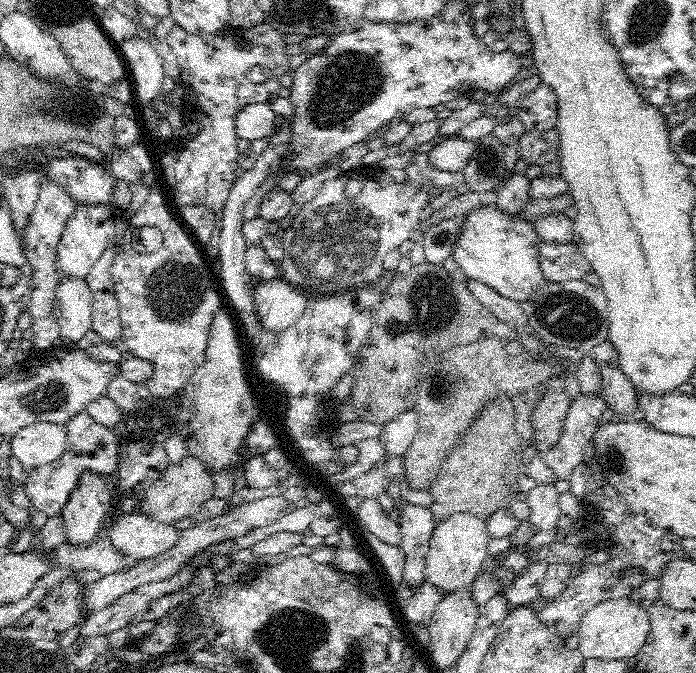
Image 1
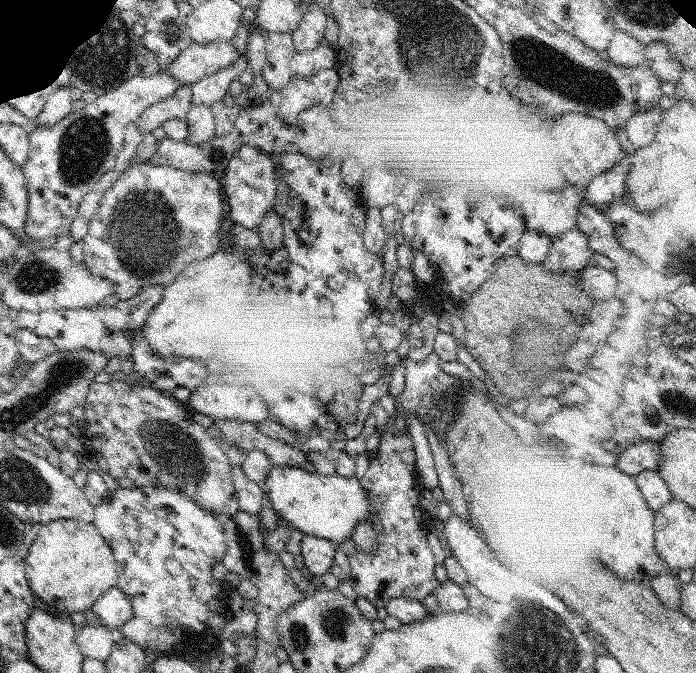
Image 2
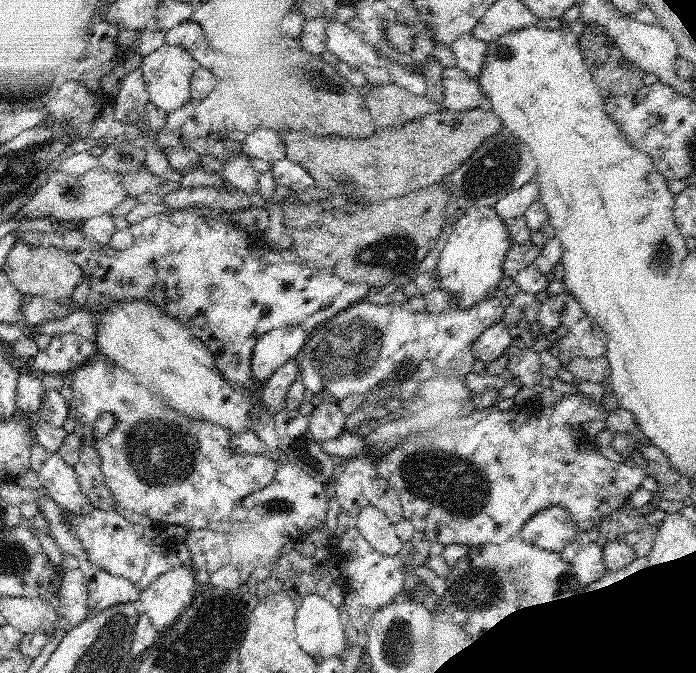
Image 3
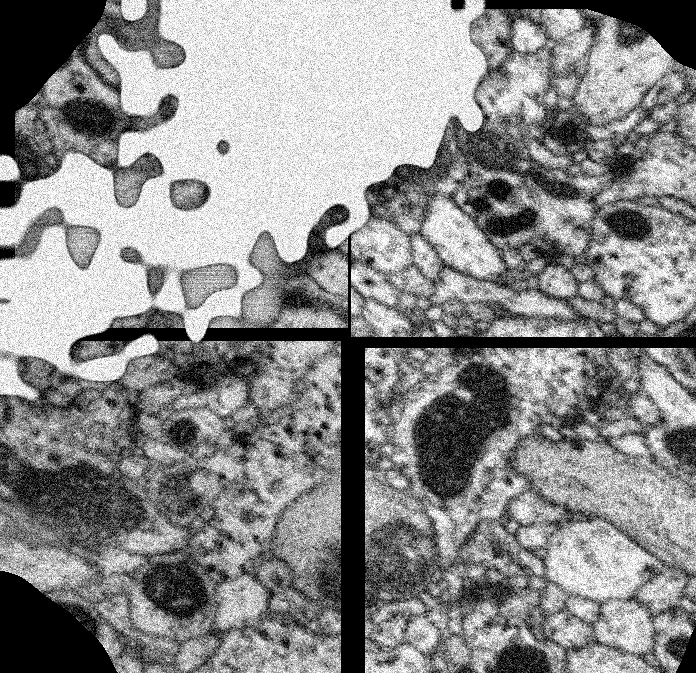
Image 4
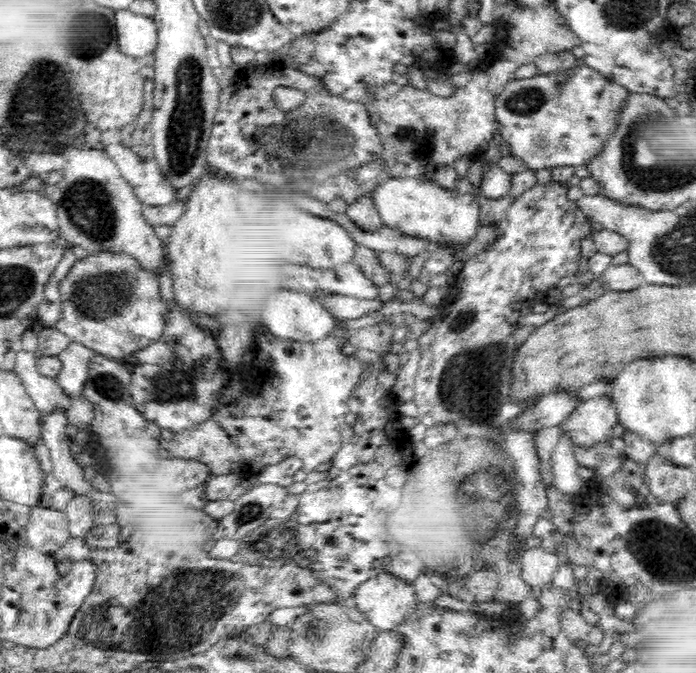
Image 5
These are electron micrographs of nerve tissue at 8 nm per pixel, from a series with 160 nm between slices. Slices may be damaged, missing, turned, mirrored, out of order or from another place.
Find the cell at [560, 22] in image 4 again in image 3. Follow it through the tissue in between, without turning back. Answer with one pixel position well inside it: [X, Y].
[588, 568]

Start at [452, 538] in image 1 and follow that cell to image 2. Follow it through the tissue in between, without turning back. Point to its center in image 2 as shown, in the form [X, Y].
[598, 284]

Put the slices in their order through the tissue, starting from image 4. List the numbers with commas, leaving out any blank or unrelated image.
4, 5, 2, 3, 1

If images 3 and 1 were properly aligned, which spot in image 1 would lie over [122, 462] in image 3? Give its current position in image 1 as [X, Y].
[134, 306]

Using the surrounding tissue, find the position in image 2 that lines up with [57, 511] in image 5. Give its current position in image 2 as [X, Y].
[263, 26]

